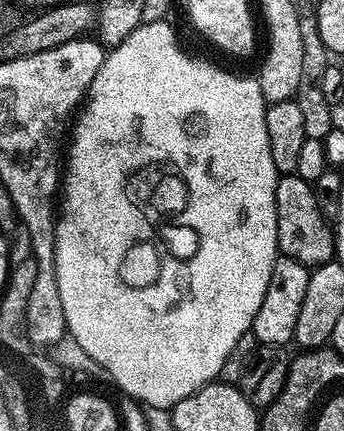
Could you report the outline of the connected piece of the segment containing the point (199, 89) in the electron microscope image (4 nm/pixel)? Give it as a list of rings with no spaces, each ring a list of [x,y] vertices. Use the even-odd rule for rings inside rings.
[[[168,21],[142,22],[140,26],[135,28],[135,32],[131,32],[131,36],[127,36],[127,40],[123,40],[118,46],[112,47],[106,53],[99,72],[95,72],[95,80],[91,80],[88,95],[71,126],[71,141],[67,146],[67,161],[63,166],[63,197],[59,202],[57,249],[55,251],[59,296],[63,300],[63,312],[65,313],[65,325],[68,333],[79,344],[79,348],[83,348],[83,352],[87,352],[87,356],[91,356],[91,360],[97,362],[102,371],[106,370],[117,381],[117,386],[123,393],[130,394],[128,397],[134,403],[144,404],[149,408],[154,406],[157,410],[165,411],[168,411],[175,404],[179,404],[179,400],[187,400],[187,396],[191,396],[199,388],[203,388],[208,382],[214,381],[220,375],[227,356],[231,356],[231,348],[235,348],[235,344],[239,344],[241,337],[250,333],[253,329],[255,312],[259,312],[259,304],[263,304],[263,296],[267,296],[267,284],[271,284],[271,272],[275,260],[279,256],[277,248],[277,209],[275,208],[275,188],[279,175],[275,168],[275,160],[271,160],[271,144],[267,144],[267,120],[265,119],[267,103],[261,91],[261,86],[256,77],[244,78],[241,74],[232,74],[229,70],[220,70],[219,67],[212,66],[209,62],[200,62],[199,59],[184,54],[181,51],[180,44],[177,43],[176,32],[169,25]]]

